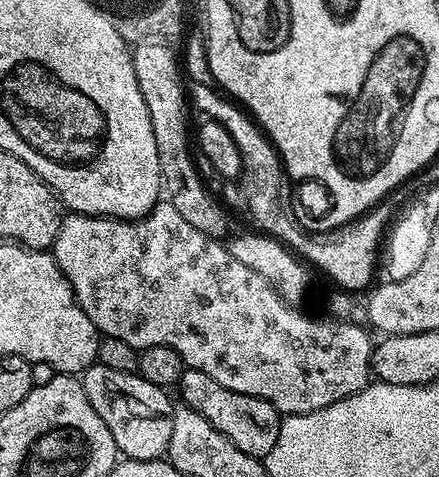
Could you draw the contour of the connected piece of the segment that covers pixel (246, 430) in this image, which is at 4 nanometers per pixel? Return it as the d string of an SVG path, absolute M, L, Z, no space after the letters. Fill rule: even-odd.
M185 369L178 384L178 392L183 406L197 411L214 427L226 441L230 441L242 453L263 460L274 449L274 441L278 441L281 414L270 401L250 397L246 393L234 393L234 389L226 389L226 385L218 385L214 377L201 371Z

